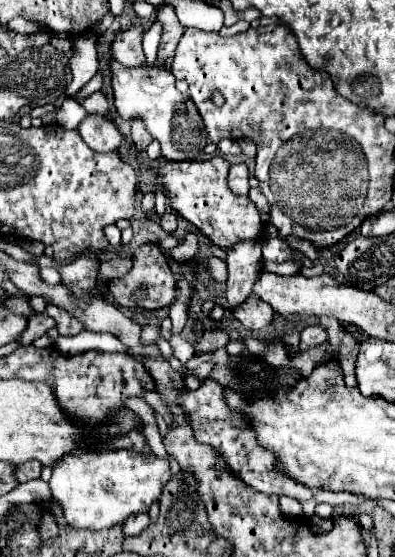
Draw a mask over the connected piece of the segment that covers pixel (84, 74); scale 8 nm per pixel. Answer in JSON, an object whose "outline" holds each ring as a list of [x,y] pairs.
{"outline":[[[85,33],[85,37],[75,37],[71,43],[75,47],[75,55],[71,57],[73,81],[67,85],[67,95],[75,95],[95,73],[97,73],[97,49],[95,49],[95,33]]]}

